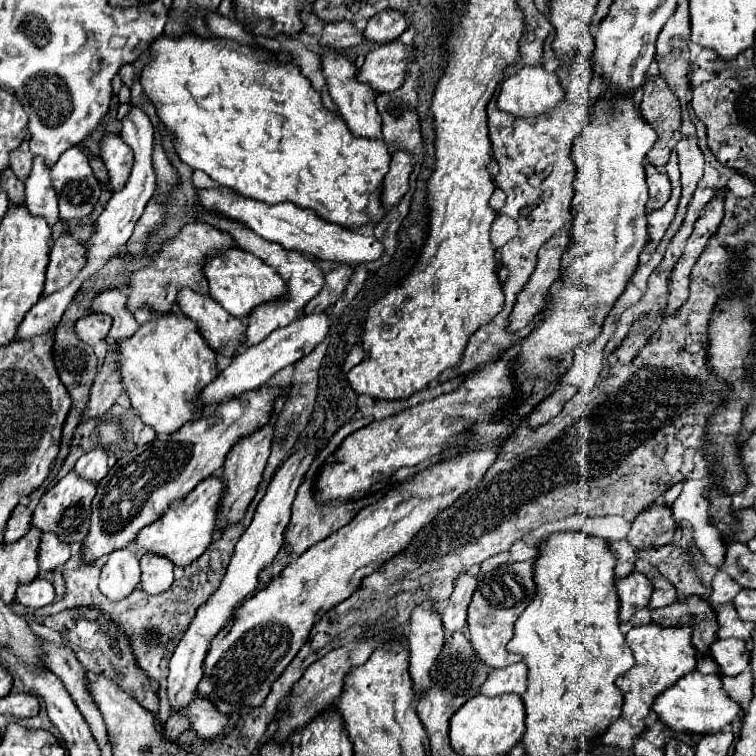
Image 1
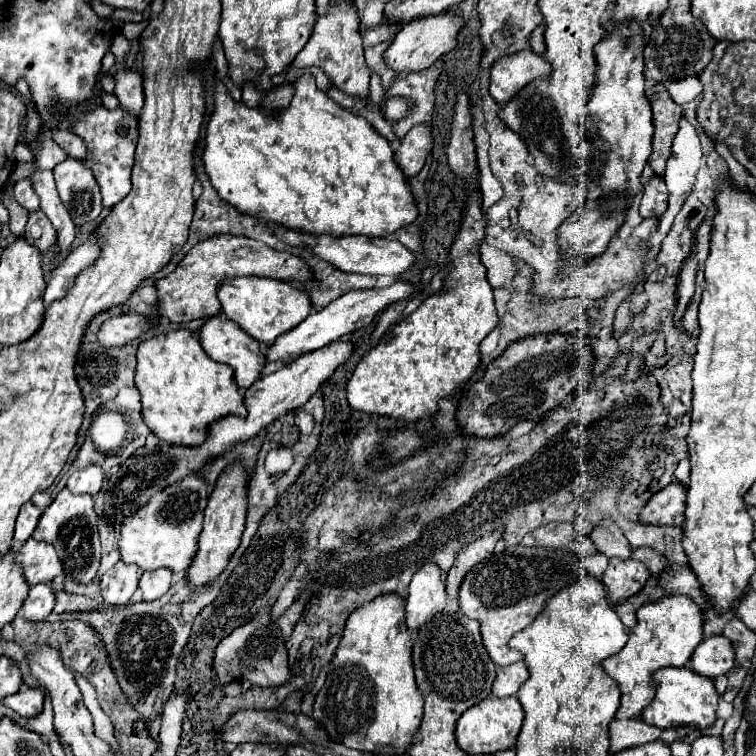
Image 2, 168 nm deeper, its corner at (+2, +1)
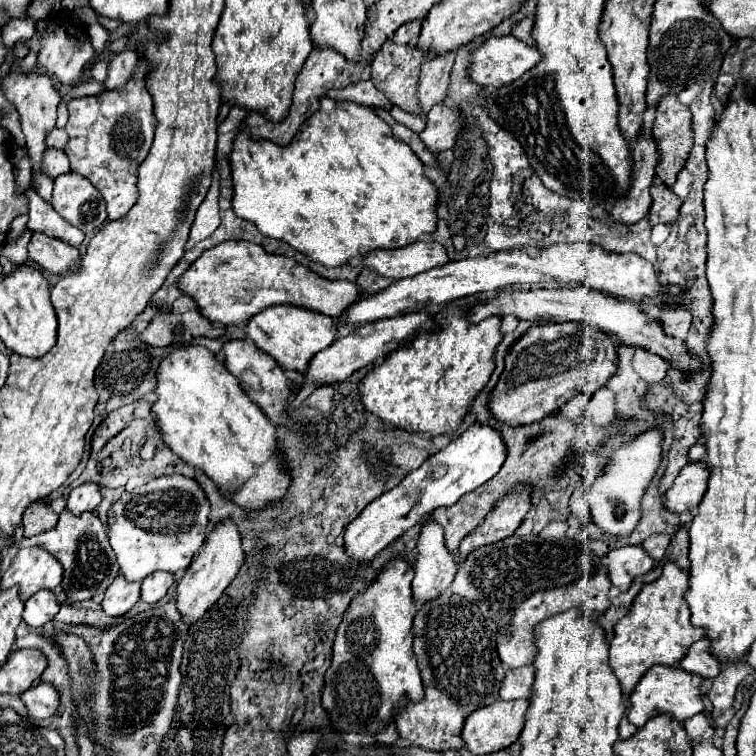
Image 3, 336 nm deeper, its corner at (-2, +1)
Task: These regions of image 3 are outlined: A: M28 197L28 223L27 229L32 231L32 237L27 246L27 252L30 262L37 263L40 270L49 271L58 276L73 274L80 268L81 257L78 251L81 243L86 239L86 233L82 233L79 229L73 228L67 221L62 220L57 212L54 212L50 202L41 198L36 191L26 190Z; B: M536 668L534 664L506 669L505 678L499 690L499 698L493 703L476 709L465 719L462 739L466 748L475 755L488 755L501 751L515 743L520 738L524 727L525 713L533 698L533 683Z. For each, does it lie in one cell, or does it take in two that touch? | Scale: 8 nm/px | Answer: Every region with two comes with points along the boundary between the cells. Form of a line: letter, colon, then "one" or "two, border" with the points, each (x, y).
A: two, border (32, 234), (42, 232), (45, 235), (63, 240), (77, 249)
B: two, border (499, 698), (505, 700), (526, 698), (529, 700)

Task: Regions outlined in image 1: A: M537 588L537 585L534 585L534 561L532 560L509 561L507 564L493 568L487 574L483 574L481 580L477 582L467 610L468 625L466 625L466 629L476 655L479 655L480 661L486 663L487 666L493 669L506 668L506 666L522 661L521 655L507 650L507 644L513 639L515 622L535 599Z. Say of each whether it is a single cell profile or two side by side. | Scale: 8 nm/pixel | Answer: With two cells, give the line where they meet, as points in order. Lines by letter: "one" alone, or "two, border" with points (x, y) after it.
A: one

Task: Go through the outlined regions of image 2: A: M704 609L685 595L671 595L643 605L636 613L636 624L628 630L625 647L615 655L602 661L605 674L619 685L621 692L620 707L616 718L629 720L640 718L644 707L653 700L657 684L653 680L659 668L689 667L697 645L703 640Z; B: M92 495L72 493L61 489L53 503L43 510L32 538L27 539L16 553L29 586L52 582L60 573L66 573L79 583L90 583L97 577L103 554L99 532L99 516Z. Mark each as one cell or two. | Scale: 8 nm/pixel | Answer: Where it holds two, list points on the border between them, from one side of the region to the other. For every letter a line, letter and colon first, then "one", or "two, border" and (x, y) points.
A: one
B: two, border (32, 538), (43, 540), (52, 546), (60, 558), (64, 571)

